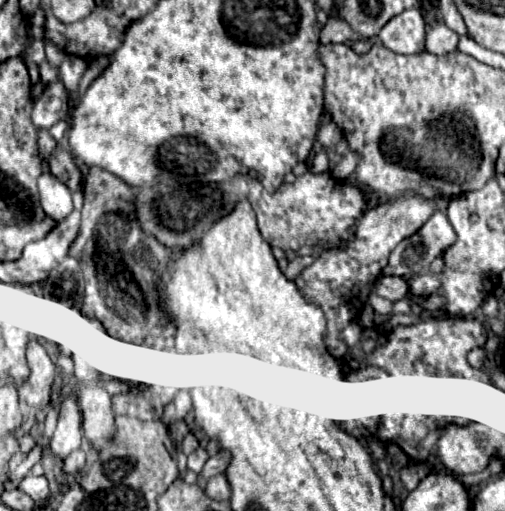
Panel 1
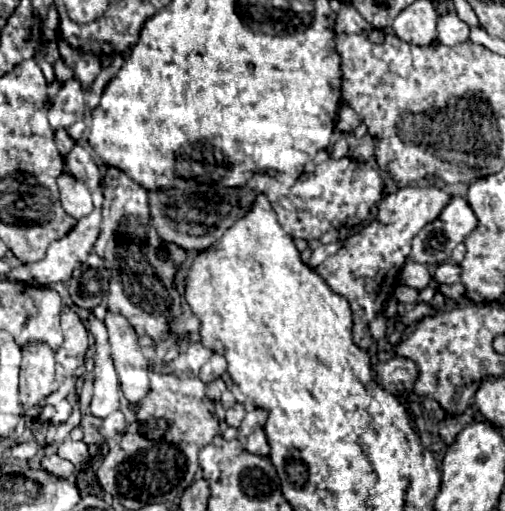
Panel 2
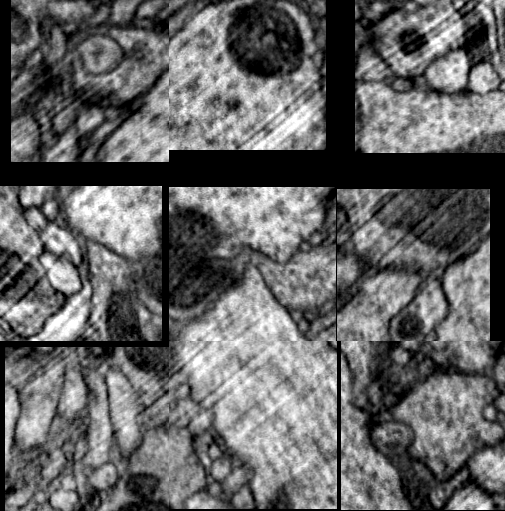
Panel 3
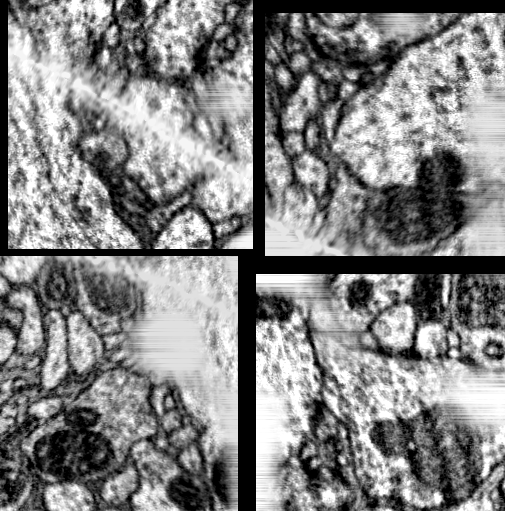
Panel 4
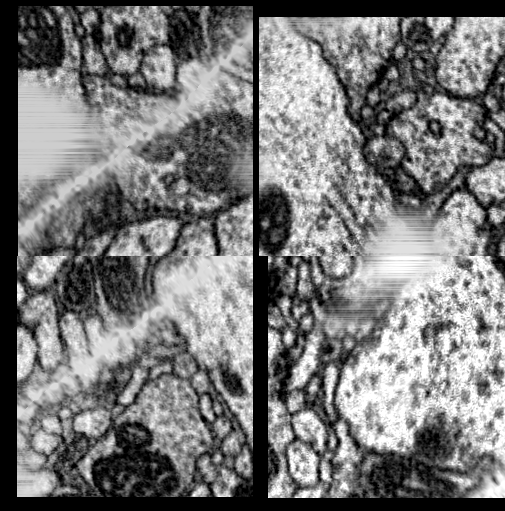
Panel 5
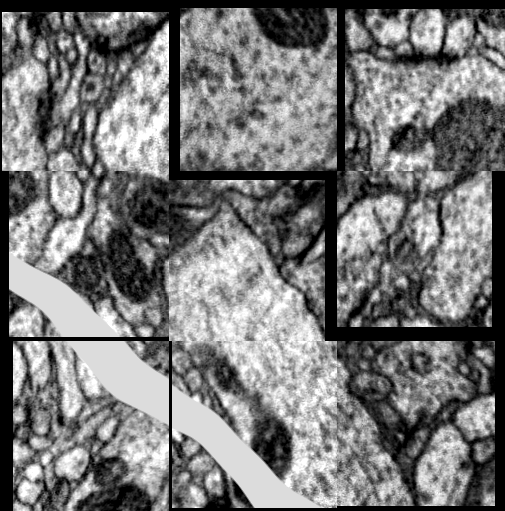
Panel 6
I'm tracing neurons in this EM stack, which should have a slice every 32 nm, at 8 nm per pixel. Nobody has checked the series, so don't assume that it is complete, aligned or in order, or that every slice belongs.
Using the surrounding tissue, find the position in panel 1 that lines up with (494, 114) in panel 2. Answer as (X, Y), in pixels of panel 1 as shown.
(478, 127)

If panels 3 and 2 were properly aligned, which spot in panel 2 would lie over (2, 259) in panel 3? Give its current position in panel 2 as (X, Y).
(19, 181)

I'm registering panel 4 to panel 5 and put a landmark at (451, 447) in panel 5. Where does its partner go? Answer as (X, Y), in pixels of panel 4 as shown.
(461, 173)

